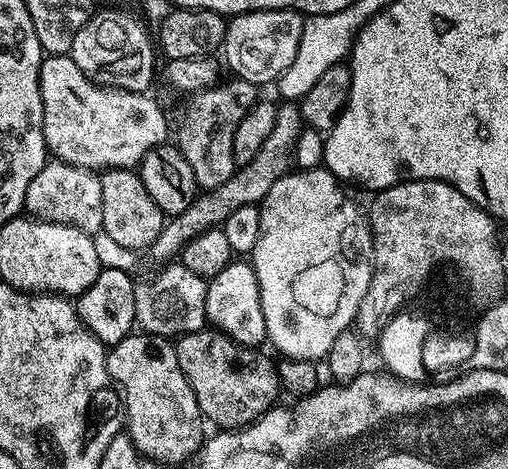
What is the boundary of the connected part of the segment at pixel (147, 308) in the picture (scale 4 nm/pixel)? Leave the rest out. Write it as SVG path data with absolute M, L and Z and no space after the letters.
M180 260L174 261L172 264L166 265L155 278L150 282L138 281L135 285L135 323L146 334L157 334L160 338L176 340L182 334L194 334L200 330L206 329L207 319L207 288L208 281L199 276L195 276L195 272L191 272L191 268L187 268Z

